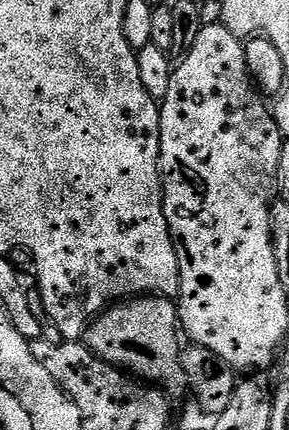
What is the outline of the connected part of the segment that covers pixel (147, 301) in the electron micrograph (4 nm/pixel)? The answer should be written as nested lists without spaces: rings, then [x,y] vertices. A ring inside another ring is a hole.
[[[157,294],[126,298],[98,313],[86,330],[84,343],[102,360],[133,374],[137,379],[157,386],[167,397],[187,395],[188,385],[180,359],[180,321],[173,299]]]

